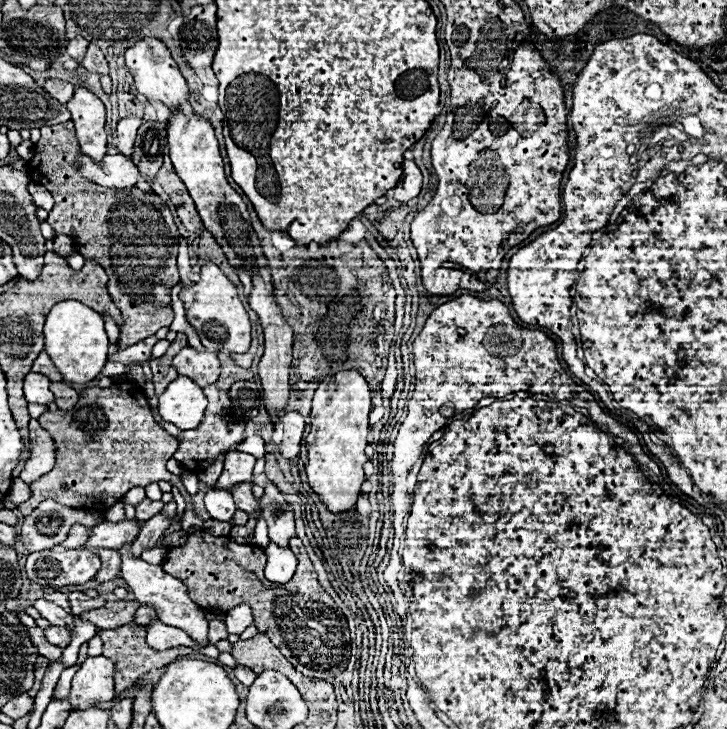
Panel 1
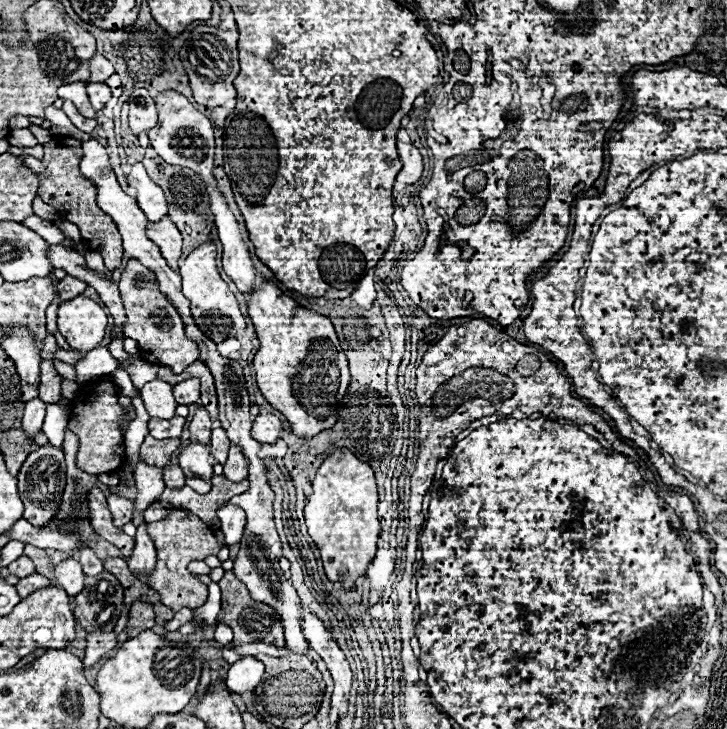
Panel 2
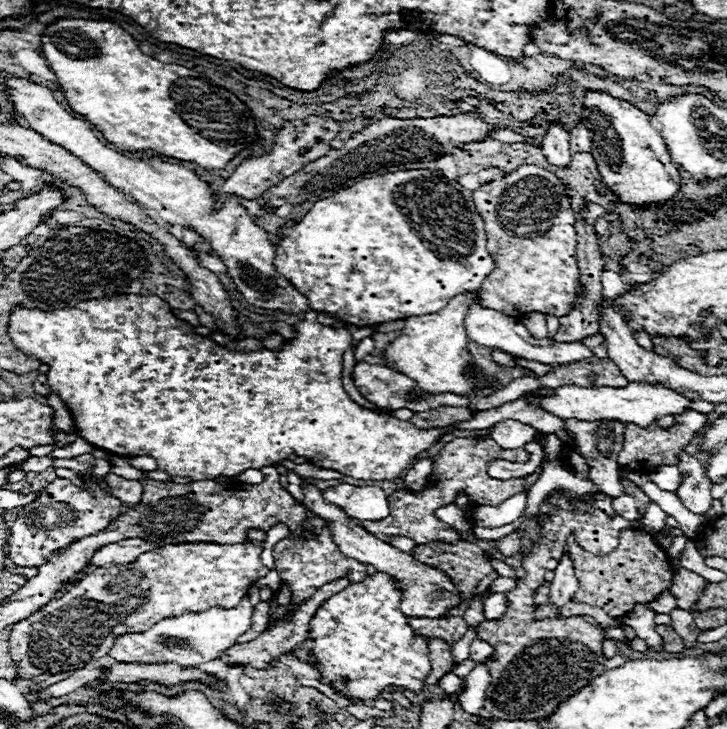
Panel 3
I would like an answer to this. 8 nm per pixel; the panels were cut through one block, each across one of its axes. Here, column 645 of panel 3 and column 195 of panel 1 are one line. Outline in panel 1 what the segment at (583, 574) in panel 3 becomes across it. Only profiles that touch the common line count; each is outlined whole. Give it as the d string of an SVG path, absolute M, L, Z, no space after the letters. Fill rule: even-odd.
M204 530L190 534L184 546L168 548L162 568L186 582L190 598L204 610L228 612L242 602L248 604L252 608L258 630L270 636L272 644L280 648L280 652L292 666L296 666L296 670L300 670L304 676L328 680L342 674L348 666L352 650L348 622L336 602L318 584L314 566L304 550L302 540L292 538L290 548L298 558L298 570L288 584L266 580L266 556L262 548L252 544L238 544L230 536L212 536ZM316 650L320 650L320 656L316 656Z

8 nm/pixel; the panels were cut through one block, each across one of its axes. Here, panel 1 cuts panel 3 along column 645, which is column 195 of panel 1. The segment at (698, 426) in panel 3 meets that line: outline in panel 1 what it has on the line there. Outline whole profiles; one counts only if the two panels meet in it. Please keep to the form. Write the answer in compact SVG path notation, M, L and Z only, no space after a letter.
M204 414L196 430L182 430L178 436L178 462L196 462L198 468L208 468L220 454L236 450L244 440L244 424L228 426L218 414Z

